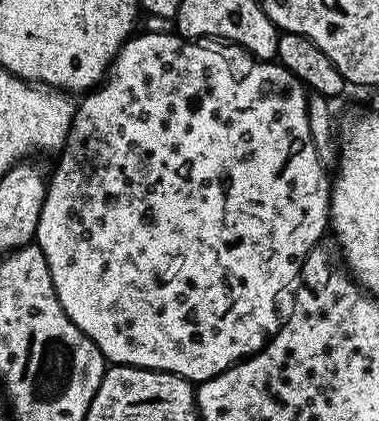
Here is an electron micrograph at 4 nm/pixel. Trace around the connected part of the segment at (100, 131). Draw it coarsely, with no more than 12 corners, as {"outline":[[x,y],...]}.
{"outline":[[174,31],[34,243],[104,361],[254,356],[328,231],[309,93]]}

